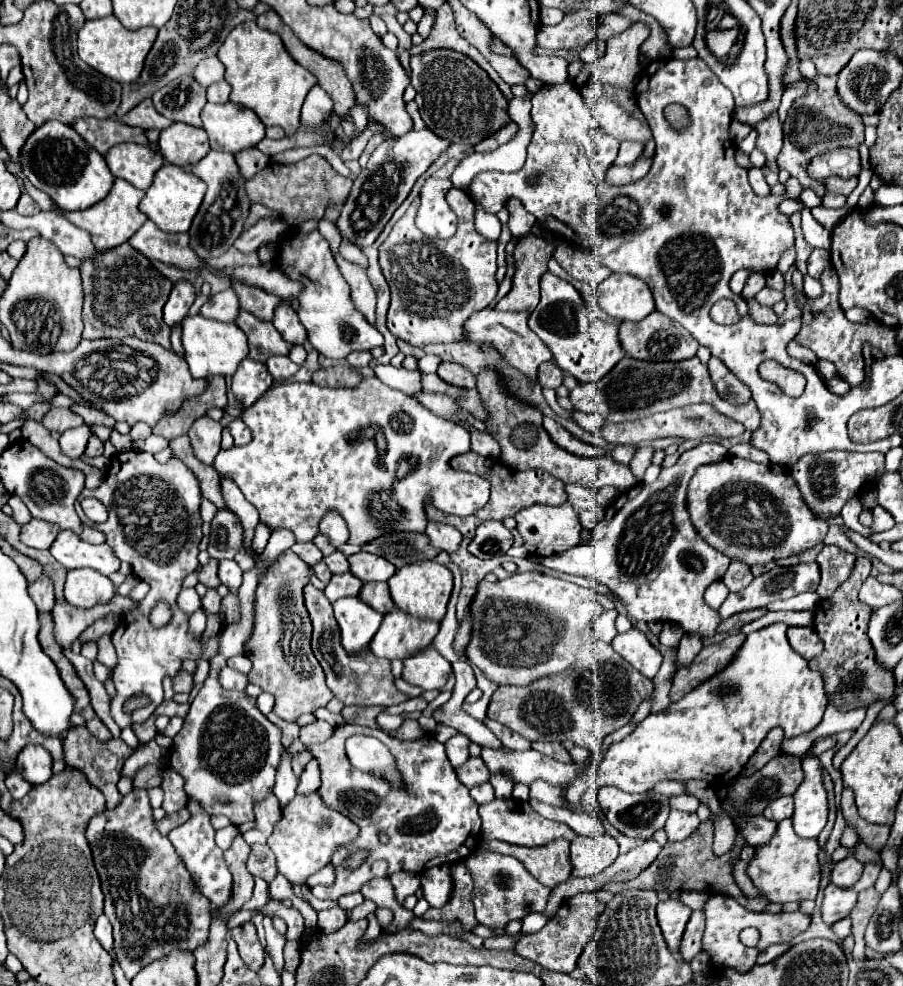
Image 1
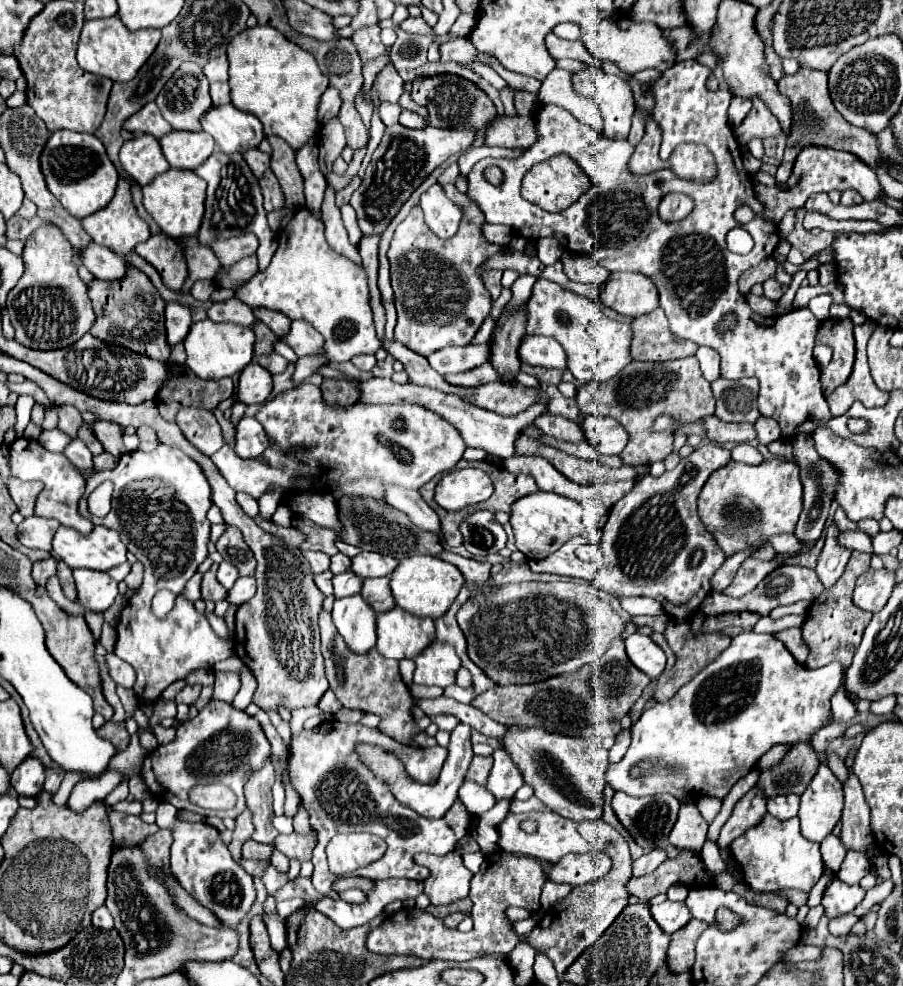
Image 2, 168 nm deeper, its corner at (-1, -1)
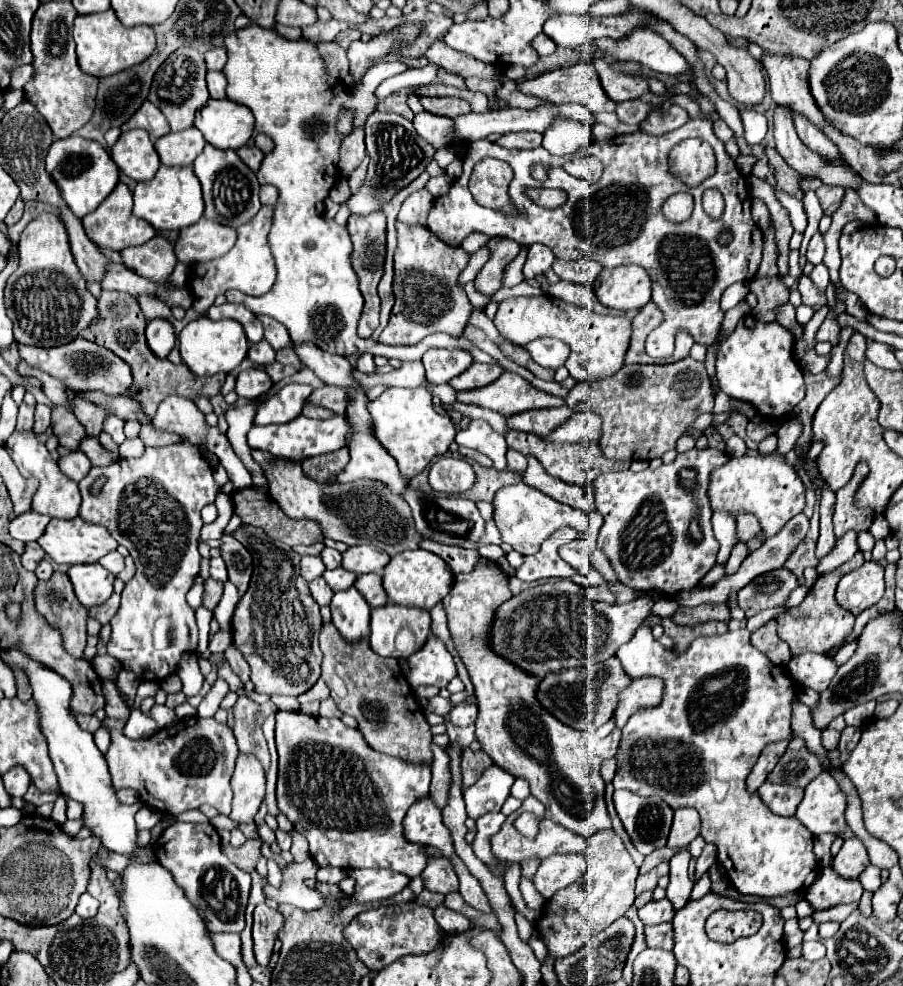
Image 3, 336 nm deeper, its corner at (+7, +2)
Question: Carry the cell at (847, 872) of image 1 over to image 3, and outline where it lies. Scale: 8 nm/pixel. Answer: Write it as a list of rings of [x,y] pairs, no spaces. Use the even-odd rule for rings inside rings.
[[[846,839],[842,849],[838,851],[838,855],[834,857],[834,863],[832,863],[832,869],[840,875],[840,877],[846,877],[846,879],[856,879],[864,867],[868,865],[868,853],[866,853],[866,847],[860,839]]]

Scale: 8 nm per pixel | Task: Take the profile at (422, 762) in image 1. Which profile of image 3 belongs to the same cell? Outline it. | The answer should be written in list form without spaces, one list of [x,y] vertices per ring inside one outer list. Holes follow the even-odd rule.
[[[276,713],[276,747],[280,755],[278,769],[278,807],[292,821],[294,829],[300,831],[310,843],[310,855],[318,867],[340,867],[340,869],[362,869],[382,867],[396,873],[404,873],[410,879],[418,877],[426,863],[426,845],[410,843],[404,837],[402,819],[408,807],[428,793],[432,779],[430,765],[410,763],[386,753],[372,749],[358,729],[346,727],[340,719],[308,717],[304,713]]]

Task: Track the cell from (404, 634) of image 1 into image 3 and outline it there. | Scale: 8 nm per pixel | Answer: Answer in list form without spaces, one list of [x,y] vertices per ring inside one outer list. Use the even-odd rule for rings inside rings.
[[[384,605],[372,609],[372,619],[370,619],[370,647],[374,653],[382,657],[396,657],[396,659],[406,659],[410,653],[418,651],[430,633],[430,615],[424,609],[418,607],[402,607],[402,605]]]

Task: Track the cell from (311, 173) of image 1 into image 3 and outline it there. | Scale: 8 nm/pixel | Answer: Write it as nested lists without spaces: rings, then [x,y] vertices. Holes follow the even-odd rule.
[[[262,185],[260,187],[260,203],[262,205],[276,205],[278,201],[278,189],[272,187],[272,185]]]

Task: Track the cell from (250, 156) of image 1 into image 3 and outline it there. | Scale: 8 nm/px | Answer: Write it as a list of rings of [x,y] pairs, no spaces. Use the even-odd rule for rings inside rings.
[[[240,147],[238,151],[238,157],[252,169],[252,171],[258,171],[260,165],[262,165],[262,159],[264,159],[264,153],[258,149],[258,147]]]

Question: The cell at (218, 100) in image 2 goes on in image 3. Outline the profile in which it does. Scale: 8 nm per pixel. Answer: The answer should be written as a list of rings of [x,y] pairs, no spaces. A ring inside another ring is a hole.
[[[208,71],[206,83],[208,83],[208,91],[212,99],[226,97],[226,77],[222,71]]]

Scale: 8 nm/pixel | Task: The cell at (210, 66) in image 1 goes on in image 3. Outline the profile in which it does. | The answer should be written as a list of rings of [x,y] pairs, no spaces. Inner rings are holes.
[[[218,47],[218,49],[210,49],[206,55],[206,67],[208,71],[222,71],[224,65],[226,65],[226,49],[224,47]]]

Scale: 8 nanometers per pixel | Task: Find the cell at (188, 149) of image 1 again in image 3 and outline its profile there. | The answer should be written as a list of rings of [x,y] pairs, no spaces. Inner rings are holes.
[[[196,127],[162,135],[156,141],[156,151],[160,155],[162,165],[192,165],[192,161],[202,153],[206,141]]]

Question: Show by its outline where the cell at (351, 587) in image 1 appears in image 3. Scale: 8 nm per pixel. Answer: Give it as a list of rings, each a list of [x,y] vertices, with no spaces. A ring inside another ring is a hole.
[[[338,567],[334,571],[324,571],[324,579],[326,579],[326,583],[330,585],[332,591],[344,591],[344,589],[352,587],[356,577],[358,577],[356,573],[346,571],[344,567]]]

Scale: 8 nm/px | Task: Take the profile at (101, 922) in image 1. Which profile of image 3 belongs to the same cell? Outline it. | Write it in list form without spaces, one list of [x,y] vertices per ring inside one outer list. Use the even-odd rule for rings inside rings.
[[[84,893],[84,895],[80,897],[80,903],[76,905],[76,913],[78,913],[80,917],[84,917],[84,919],[94,917],[94,915],[98,913],[98,901],[96,901],[90,893]]]

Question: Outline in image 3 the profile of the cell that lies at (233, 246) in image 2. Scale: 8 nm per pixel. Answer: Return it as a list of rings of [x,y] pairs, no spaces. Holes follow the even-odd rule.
[[[202,217],[202,221],[194,223],[190,229],[182,229],[176,243],[176,257],[180,263],[186,263],[186,265],[192,265],[198,261],[212,261],[216,257],[222,257],[226,251],[230,251],[234,247],[234,241],[236,241],[234,229],[226,229],[224,225],[214,225],[212,221],[206,221]]]

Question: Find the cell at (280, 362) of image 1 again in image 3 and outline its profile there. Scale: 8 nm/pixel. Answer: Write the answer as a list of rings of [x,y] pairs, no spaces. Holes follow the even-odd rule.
[[[262,339],[258,345],[250,345],[250,349],[248,349],[248,359],[250,359],[252,363],[256,363],[256,365],[268,367],[268,365],[272,365],[272,363],[276,361],[276,351],[272,349],[270,343],[266,343],[266,341]]]

